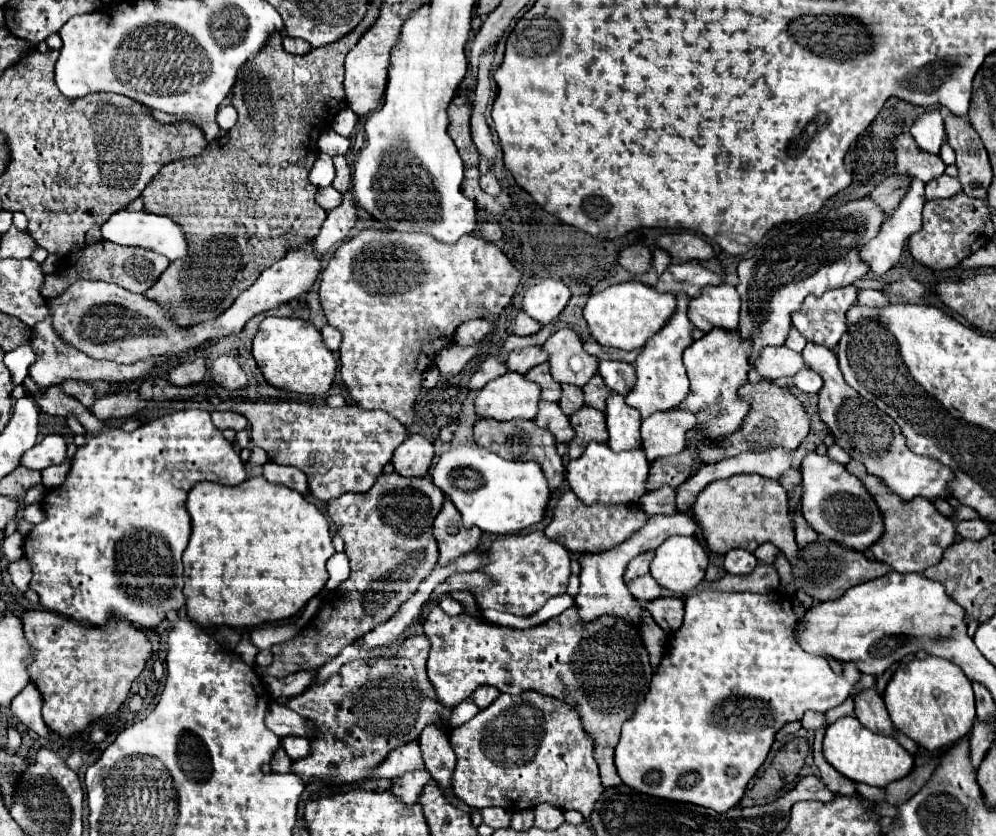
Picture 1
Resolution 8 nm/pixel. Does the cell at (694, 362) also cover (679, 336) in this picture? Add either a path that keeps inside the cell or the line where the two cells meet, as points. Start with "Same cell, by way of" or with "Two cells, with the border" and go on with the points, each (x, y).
Two cells, with the border (674, 410), (689, 394), (690, 383), (682, 360), (682, 354), (694, 341)

